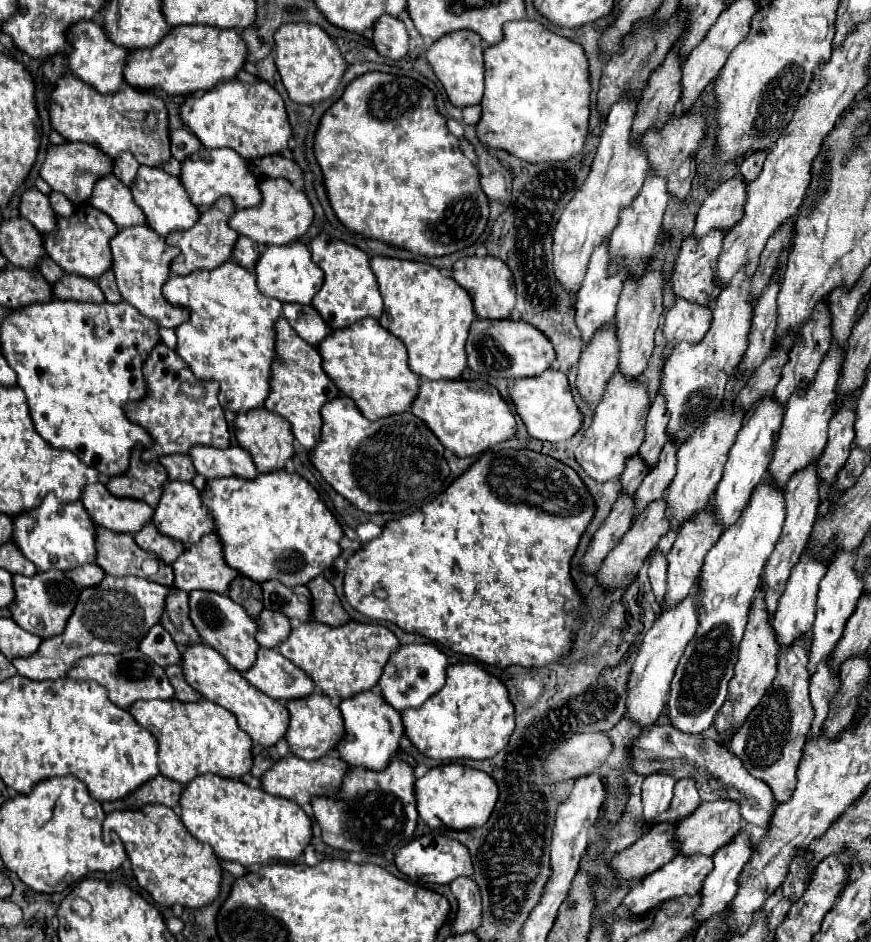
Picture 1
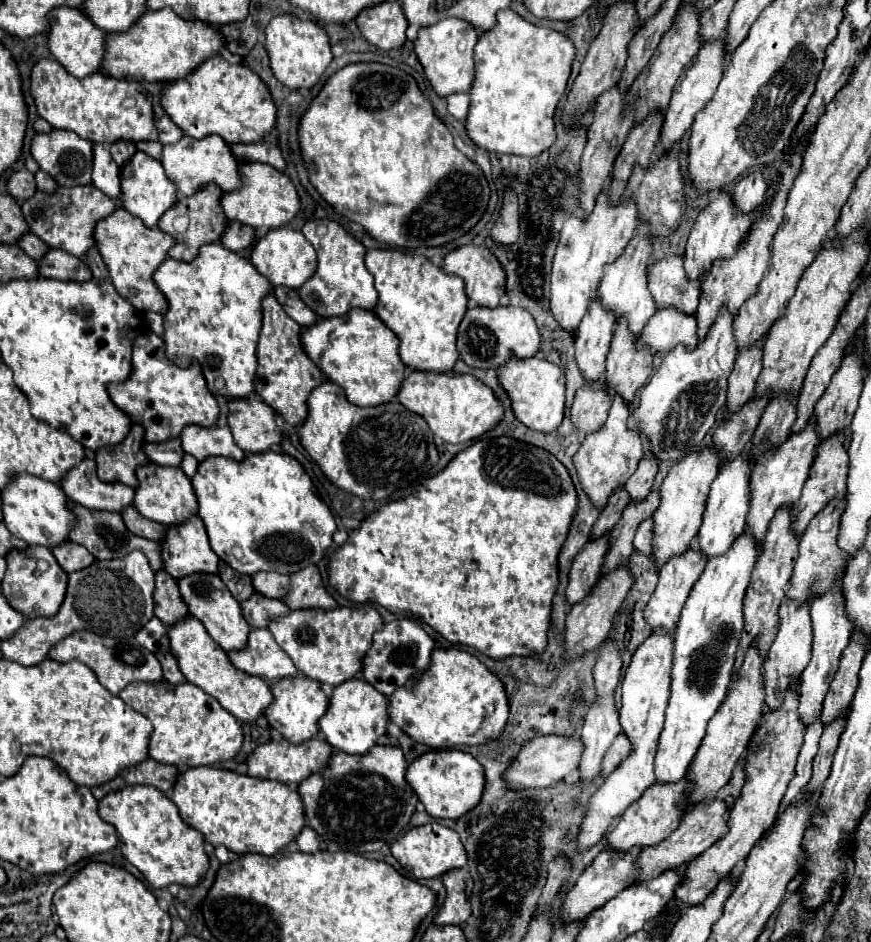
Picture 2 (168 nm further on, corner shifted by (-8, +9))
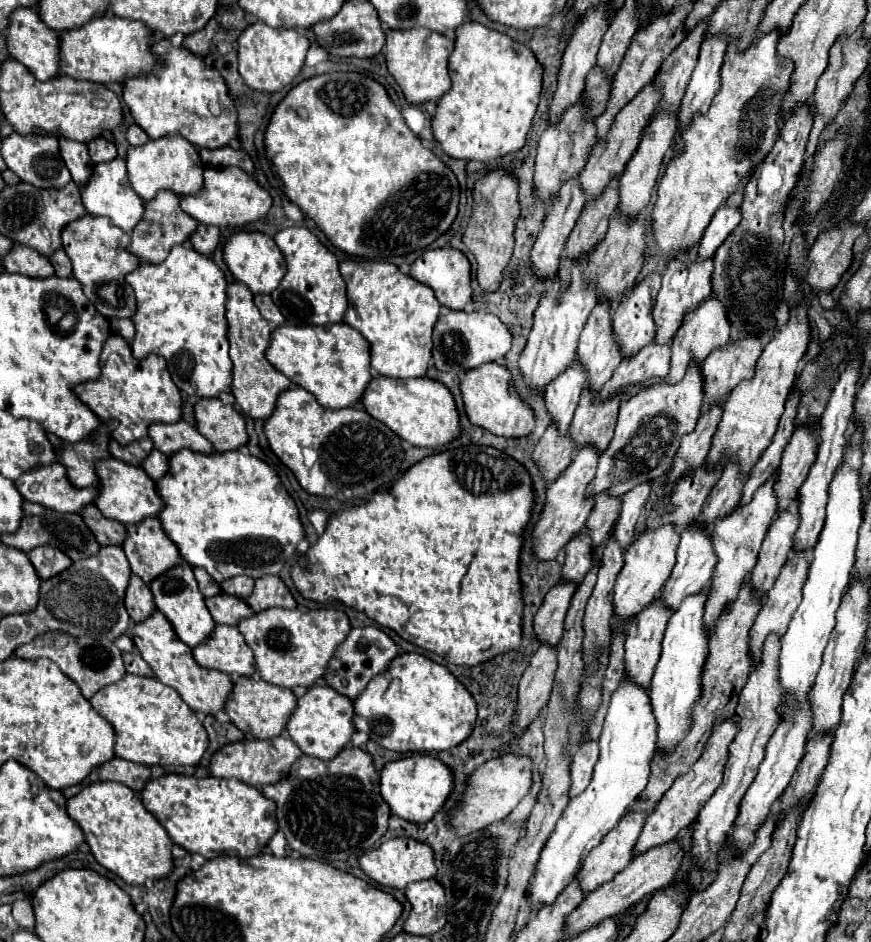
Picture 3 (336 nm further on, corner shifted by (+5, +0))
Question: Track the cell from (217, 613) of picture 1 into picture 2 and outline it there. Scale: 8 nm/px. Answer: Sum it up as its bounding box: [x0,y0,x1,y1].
[177,573,249,651]

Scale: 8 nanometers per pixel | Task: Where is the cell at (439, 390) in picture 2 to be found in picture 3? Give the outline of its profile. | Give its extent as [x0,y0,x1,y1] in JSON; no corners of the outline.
[362,376,462,448]

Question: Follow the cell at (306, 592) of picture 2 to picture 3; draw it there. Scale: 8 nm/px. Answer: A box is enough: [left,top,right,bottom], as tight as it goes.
[246,576,298,612]

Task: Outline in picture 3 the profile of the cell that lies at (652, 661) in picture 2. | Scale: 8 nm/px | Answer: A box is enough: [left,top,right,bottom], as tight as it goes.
[530,678,656,904]

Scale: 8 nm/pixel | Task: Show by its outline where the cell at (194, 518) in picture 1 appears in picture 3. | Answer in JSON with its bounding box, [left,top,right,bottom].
[96,458,166,526]

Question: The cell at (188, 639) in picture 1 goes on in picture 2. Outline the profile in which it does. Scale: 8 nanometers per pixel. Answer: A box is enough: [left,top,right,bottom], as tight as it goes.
[153,569,189,627]

